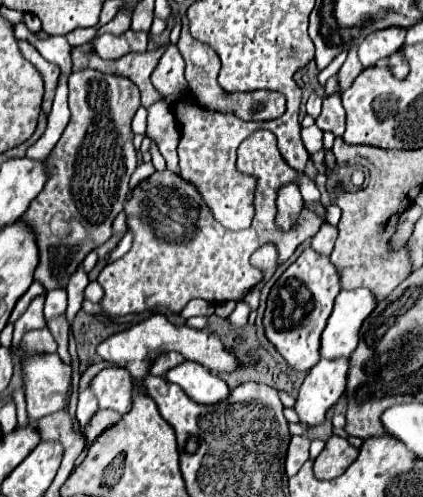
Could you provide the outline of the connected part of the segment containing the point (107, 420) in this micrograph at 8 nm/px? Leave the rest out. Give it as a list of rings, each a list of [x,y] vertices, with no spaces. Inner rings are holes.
[[[98,411],[94,417],[92,417],[92,423],[88,425],[88,435],[86,435],[86,443],[92,443],[100,433],[104,433],[106,429],[110,429],[112,425],[120,423],[122,415],[116,413],[116,411]]]

